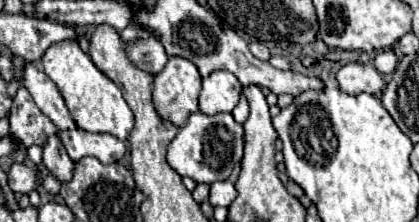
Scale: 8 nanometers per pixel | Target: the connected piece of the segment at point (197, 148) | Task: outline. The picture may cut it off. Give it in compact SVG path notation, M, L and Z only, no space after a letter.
M193 112L189 114L185 126L181 126L177 136L169 142L167 162L179 176L189 176L197 184L213 184L229 180L233 166L243 160L243 148L243 126L237 124L231 114L207 116L203 112Z

